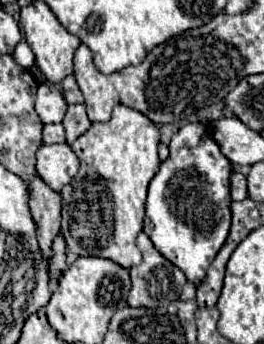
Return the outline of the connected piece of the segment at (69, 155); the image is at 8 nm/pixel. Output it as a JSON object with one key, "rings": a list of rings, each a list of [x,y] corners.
{"rings":[[[66,143],[42,145],[36,151],[36,173],[56,193],[60,193],[62,187],[74,179],[78,169],[80,161]]]}

